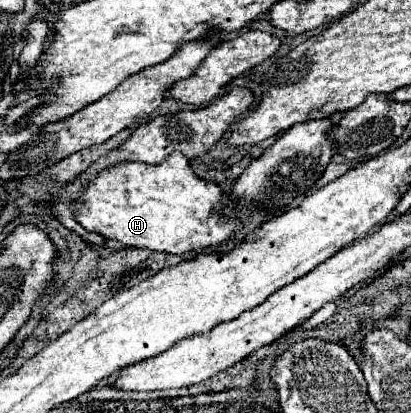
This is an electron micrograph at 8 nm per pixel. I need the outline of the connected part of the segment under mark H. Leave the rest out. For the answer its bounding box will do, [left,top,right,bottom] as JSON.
[73,151,239,255]

